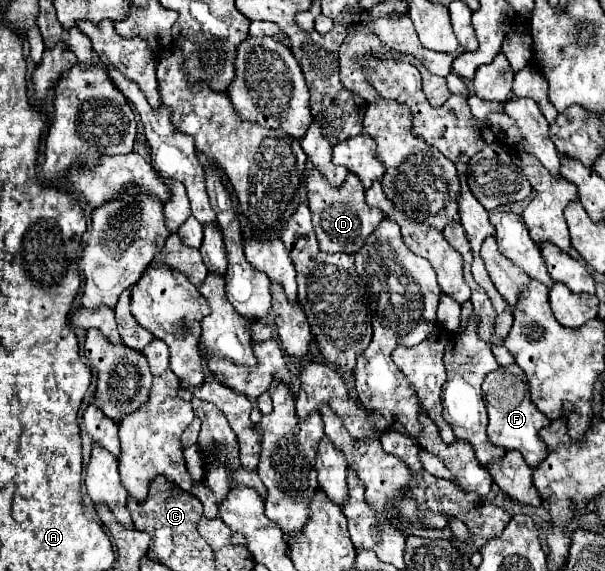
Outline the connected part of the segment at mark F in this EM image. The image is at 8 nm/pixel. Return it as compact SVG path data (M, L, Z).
M516 364L490 372L482 384L482 396L484 396L486 410L488 410L488 420L490 420L488 422L488 440L494 446L502 446L506 450L520 452L532 470L538 468L538 464L544 462L544 458L548 456L546 444L540 438L540 430L544 426L548 426L550 420L532 404L524 372Z

